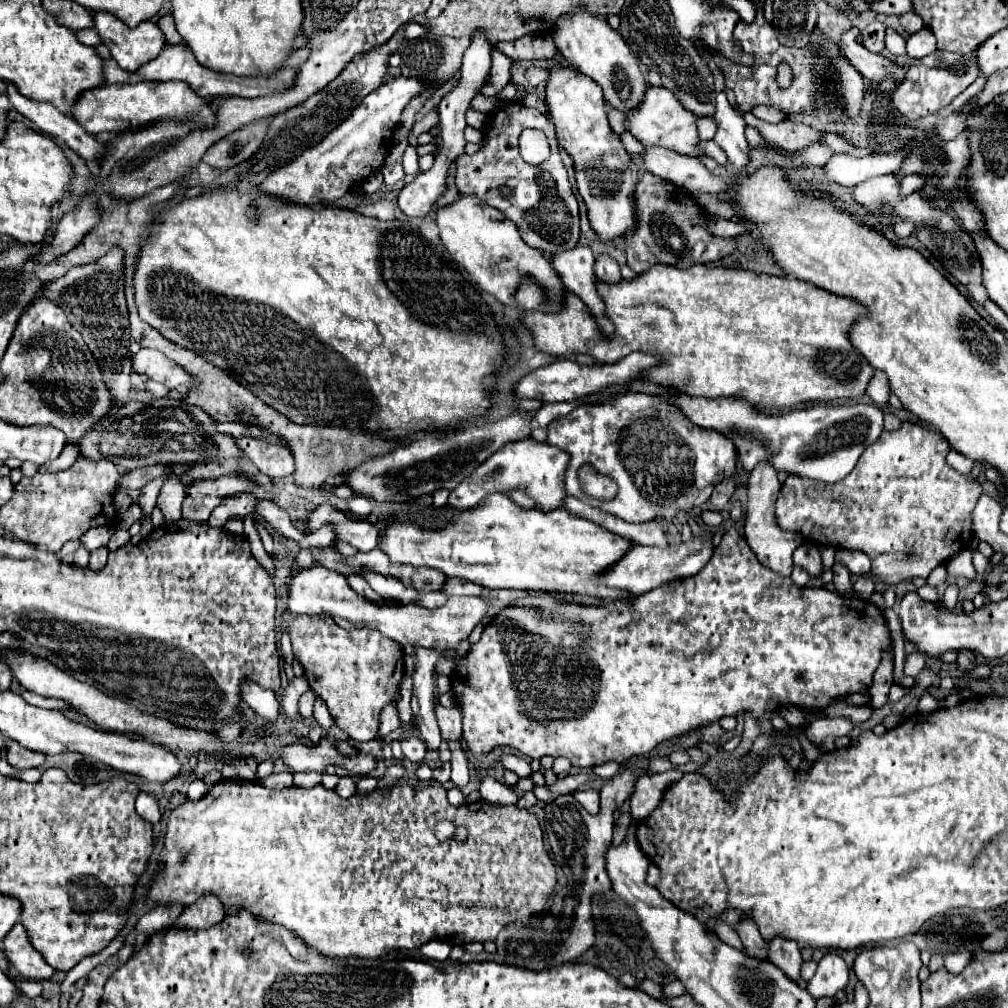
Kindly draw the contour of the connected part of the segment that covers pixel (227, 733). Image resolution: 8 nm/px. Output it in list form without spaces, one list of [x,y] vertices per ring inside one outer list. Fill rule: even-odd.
[[[236,722],[224,724],[222,728],[214,730],[214,734],[216,734],[220,740],[224,740],[224,742],[232,742],[234,738],[238,738],[238,734],[240,734],[240,732],[242,732],[242,726],[240,726],[240,724],[236,724]]]

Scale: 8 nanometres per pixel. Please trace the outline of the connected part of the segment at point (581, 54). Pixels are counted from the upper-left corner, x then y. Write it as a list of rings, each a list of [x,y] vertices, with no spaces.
[[[576,4],[570,14],[562,14],[556,20],[556,26],[552,28],[550,36],[554,38],[556,48],[570,66],[578,68],[582,74],[590,76],[594,82],[602,86],[604,98],[616,110],[624,112],[638,106],[638,102],[642,100],[642,90],[646,90],[648,82],[644,80],[638,62],[624,38],[618,34],[618,30],[610,28],[602,14],[594,14],[586,10],[586,6]]]

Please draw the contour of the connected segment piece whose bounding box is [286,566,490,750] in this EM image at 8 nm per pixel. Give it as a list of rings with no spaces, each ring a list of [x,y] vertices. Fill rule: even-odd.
[[[314,566],[310,570],[298,570],[298,572],[292,572],[286,580],[286,592],[288,592],[288,610],[292,614],[324,614],[324,616],[330,616],[334,618],[334,622],[344,628],[344,630],[360,630],[360,628],[376,628],[380,630],[384,636],[388,638],[396,638],[396,642],[402,644],[404,652],[406,654],[416,654],[416,674],[414,674],[414,694],[412,694],[412,712],[414,712],[414,720],[420,728],[420,734],[428,746],[428,750],[436,750],[442,742],[442,734],[440,734],[440,728],[438,728],[438,722],[436,722],[436,714],[434,714],[434,706],[436,706],[436,684],[432,680],[432,674],[434,674],[434,664],[442,658],[448,656],[450,650],[458,648],[458,644],[470,636],[470,632],[478,626],[478,624],[484,624],[488,620],[488,610],[490,610],[490,598],[488,596],[476,596],[476,598],[460,598],[460,596],[450,596],[450,600],[442,606],[442,608],[434,608],[434,610],[428,610],[428,608],[422,608],[422,606],[398,606],[394,602],[386,602],[384,608],[378,608],[374,606],[372,602],[368,602],[364,596],[356,594],[348,582],[346,582],[346,576],[334,572],[334,570],[328,570],[324,566]]]

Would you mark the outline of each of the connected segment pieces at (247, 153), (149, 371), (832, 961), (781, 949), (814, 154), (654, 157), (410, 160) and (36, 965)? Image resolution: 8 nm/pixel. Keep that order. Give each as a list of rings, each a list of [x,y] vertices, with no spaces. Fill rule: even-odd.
[[[262,118],[252,124],[246,124],[244,128],[228,134],[226,138],[218,140],[210,150],[204,154],[204,162],[212,168],[228,170],[256,154],[256,150],[262,146],[262,140],[270,128],[272,118]]]
[[[140,348],[138,354],[132,356],[132,368],[134,372],[142,374],[148,380],[164,384],[168,390],[174,390],[178,384],[192,384],[194,380],[178,366],[174,360],[166,358],[158,350],[148,350]]]
[[[828,952],[818,962],[818,970],[812,976],[812,980],[808,982],[808,992],[814,998],[836,996],[840,990],[846,990],[848,984],[850,984],[848,966],[844,964],[844,960],[838,954]]]
[[[774,936],[772,940],[766,942],[766,950],[768,950],[768,960],[774,962],[784,974],[790,974],[790,978],[794,980],[800,978],[802,954],[800,954],[800,946],[794,940]]]
[[[811,144],[806,150],[796,151],[794,160],[797,167],[803,164],[822,166],[830,159],[831,150],[822,144]]]
[[[644,146],[642,164],[646,172],[668,180],[688,192],[706,192],[716,196],[728,190],[728,182],[708,172],[706,166],[696,158],[682,156],[662,146]]]
[[[408,146],[406,152],[404,152],[404,172],[406,174],[416,174],[418,172],[418,154],[416,154],[416,148],[414,146]]]
[[[20,922],[2,940],[2,950],[8,958],[8,962],[16,968],[16,972],[22,978],[46,980],[54,972],[52,966],[46,964],[42,954],[38,954],[38,950],[34,950],[34,946],[28,940],[28,932]]]

